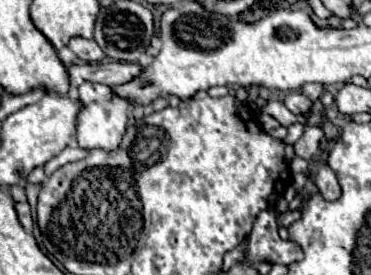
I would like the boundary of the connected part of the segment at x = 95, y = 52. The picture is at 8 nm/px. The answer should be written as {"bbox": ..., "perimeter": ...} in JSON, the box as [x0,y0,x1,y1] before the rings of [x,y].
{"bbox":[68,38,106,62],"perimeter":[[[72,38],[68,48],[82,60],[86,62],[100,62],[106,58],[104,50],[94,42],[94,40],[86,40],[86,38]]]}

